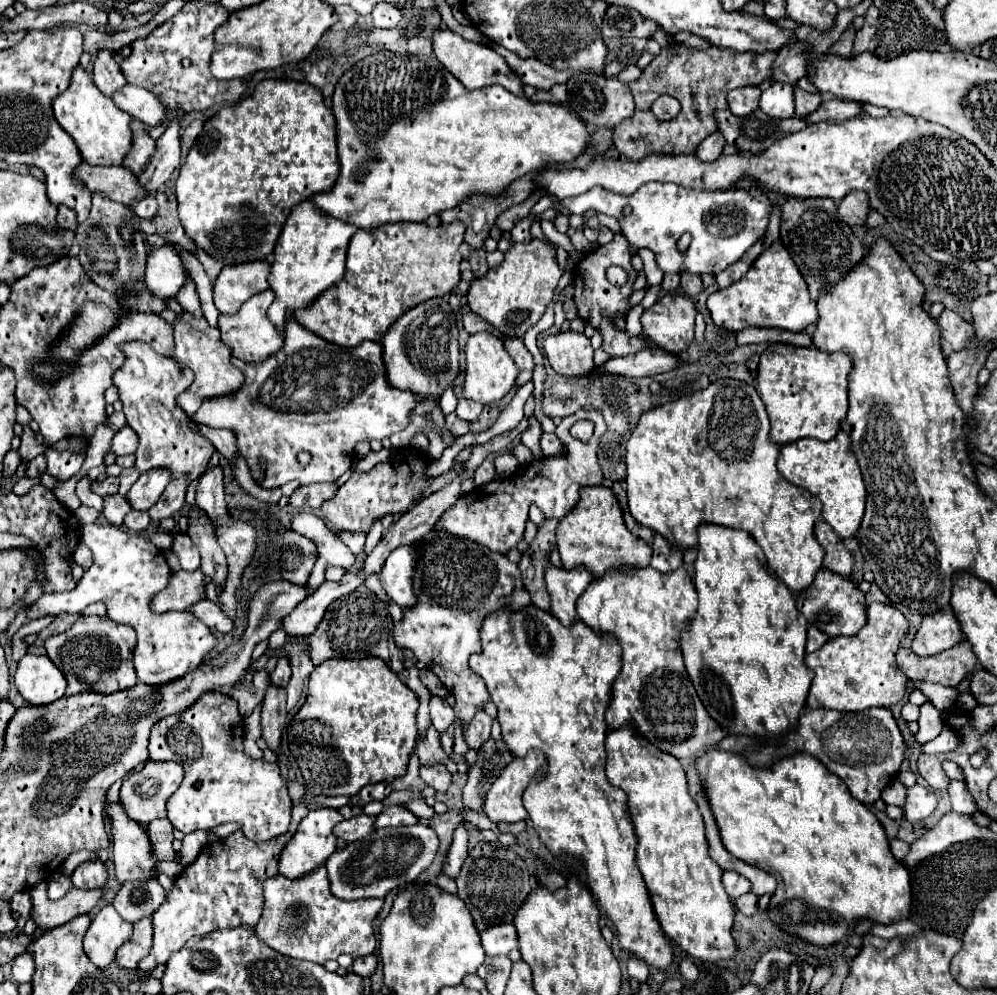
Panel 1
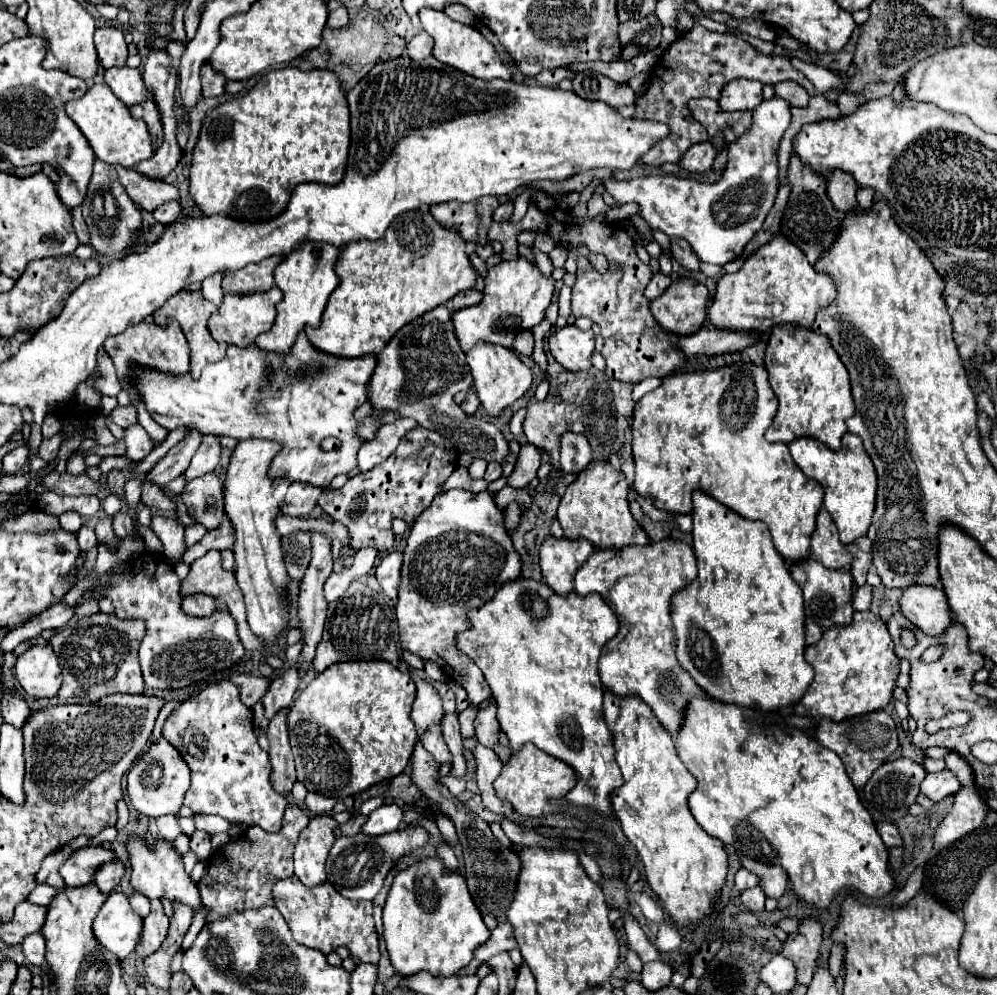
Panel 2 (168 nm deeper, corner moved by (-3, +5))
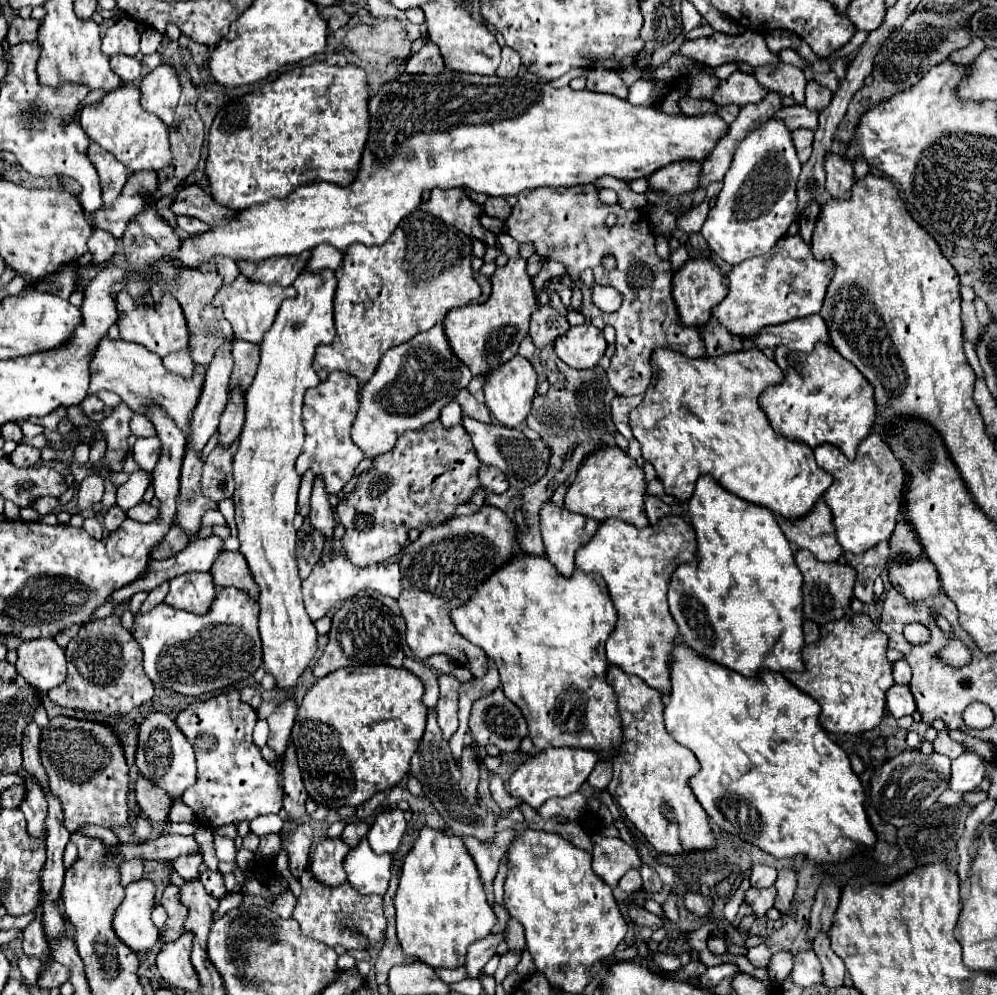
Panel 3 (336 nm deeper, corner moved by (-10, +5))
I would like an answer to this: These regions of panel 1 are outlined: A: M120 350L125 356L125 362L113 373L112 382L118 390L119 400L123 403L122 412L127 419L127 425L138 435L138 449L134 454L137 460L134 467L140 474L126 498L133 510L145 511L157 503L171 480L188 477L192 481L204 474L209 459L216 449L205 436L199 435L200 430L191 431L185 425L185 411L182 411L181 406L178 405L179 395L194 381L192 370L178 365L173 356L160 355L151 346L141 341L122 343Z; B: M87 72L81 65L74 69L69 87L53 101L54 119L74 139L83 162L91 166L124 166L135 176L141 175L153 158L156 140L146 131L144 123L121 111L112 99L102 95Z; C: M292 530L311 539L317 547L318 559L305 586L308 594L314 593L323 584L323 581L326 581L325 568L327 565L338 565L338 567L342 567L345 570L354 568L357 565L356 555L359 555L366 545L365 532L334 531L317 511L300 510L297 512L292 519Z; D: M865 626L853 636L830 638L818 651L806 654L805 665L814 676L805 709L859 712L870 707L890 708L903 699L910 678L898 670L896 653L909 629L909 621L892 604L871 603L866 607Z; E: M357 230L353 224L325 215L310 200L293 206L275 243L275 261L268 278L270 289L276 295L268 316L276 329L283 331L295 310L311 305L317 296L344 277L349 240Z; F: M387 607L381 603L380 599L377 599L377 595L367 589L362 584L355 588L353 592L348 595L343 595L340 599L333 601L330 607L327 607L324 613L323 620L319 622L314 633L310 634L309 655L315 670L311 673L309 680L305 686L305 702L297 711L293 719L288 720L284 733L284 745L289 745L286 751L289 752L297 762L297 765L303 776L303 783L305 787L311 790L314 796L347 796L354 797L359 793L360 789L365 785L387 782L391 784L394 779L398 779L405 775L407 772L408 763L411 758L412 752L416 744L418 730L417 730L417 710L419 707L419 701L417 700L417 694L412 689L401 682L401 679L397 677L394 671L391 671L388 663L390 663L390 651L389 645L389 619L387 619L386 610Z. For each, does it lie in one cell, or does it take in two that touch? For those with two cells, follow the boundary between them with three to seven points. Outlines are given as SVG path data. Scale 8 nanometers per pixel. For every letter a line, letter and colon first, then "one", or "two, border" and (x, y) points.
A: two, border (140, 474), (149, 469), (166, 468), (173, 479)
B: two, border (132, 118), (129, 123), (132, 135), (131, 146), (124, 156), (122, 165)
C: two, border (335, 531), (336, 536), (355, 555)
D: one
E: one
F: two, border (387, 663), (376, 656), (372, 656), (355, 659), (329, 658), (315, 666)

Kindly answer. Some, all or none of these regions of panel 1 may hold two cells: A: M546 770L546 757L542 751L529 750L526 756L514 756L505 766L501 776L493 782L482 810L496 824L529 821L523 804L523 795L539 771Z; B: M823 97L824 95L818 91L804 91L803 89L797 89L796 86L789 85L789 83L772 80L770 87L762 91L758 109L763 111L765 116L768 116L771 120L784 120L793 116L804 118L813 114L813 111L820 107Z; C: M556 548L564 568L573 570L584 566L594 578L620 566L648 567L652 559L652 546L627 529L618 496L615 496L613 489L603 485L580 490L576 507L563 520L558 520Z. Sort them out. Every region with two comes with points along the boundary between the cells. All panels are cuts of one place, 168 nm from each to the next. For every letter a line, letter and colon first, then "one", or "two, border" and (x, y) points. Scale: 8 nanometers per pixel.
A: one
B: two, border (794, 86), (793, 110), (795, 115)
C: one

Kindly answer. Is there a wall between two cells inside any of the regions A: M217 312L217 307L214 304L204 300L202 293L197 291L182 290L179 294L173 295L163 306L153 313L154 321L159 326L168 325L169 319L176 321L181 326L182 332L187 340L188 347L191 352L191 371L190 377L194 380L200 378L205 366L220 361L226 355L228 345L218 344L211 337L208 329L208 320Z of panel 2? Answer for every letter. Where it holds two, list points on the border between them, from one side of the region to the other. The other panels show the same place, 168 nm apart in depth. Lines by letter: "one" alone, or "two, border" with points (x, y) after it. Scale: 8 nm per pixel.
A: one

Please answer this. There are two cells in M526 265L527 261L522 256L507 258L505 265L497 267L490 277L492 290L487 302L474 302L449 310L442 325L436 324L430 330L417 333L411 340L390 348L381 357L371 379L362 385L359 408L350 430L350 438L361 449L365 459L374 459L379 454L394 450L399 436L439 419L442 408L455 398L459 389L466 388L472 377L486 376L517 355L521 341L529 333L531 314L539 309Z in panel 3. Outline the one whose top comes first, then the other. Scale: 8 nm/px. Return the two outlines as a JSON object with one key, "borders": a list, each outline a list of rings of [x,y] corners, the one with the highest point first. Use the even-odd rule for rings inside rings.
{"borders":[[[[522,256],[507,258],[505,265],[497,267],[490,277],[492,290],[487,302],[454,308],[445,315],[442,323],[444,338],[472,377],[486,376],[510,362],[529,333],[531,314],[539,309],[539,304],[526,265]]],[[[436,324],[430,330],[417,333],[411,340],[390,348],[377,365],[371,379],[365,381],[361,388],[359,408],[350,430],[350,438],[361,449],[364,458],[374,459],[379,454],[394,450],[399,436],[412,430],[419,430],[428,422],[439,419],[439,412],[457,395],[458,390],[466,388],[472,380],[472,374],[459,361],[444,338],[443,327]]]]}

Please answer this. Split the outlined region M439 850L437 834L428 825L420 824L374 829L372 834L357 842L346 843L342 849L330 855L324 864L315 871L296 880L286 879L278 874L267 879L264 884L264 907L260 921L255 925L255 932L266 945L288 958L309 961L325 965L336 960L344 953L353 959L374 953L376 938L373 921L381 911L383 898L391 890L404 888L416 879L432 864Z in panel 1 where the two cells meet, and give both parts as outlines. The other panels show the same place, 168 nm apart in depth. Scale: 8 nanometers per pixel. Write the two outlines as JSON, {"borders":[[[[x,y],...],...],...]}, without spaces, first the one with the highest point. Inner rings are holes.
{"borders":[[[[420,824],[398,827],[384,827],[374,829],[372,834],[365,836],[357,842],[346,843],[342,849],[336,850],[330,855],[324,864],[327,868],[330,891],[334,897],[345,901],[358,899],[377,898],[383,899],[391,890],[404,888],[406,884],[415,882],[416,879],[432,864],[439,850],[437,834],[428,825]]],[[[324,866],[296,880],[286,879],[285,876],[278,874],[277,877],[265,881],[264,907],[261,919],[254,929],[266,945],[288,958],[294,957],[310,963],[318,963],[318,965],[336,960],[344,953],[351,955],[353,959],[358,959],[374,953],[377,942],[373,932],[373,921],[382,909],[383,900],[369,898],[345,901],[334,897],[330,891],[327,868]]]]}

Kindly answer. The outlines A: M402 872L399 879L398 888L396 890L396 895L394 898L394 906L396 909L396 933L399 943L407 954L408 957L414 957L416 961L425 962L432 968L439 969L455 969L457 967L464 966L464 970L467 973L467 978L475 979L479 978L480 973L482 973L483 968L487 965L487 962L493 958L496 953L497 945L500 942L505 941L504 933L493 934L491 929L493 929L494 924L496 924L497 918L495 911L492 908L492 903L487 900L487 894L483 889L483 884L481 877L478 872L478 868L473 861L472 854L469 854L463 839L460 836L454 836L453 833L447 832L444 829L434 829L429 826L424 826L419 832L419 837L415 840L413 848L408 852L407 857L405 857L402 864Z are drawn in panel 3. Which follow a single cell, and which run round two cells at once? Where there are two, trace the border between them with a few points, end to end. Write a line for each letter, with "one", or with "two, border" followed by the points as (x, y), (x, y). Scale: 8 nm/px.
A: two, border (490, 933), (476, 939), (466, 948), (464, 965)

